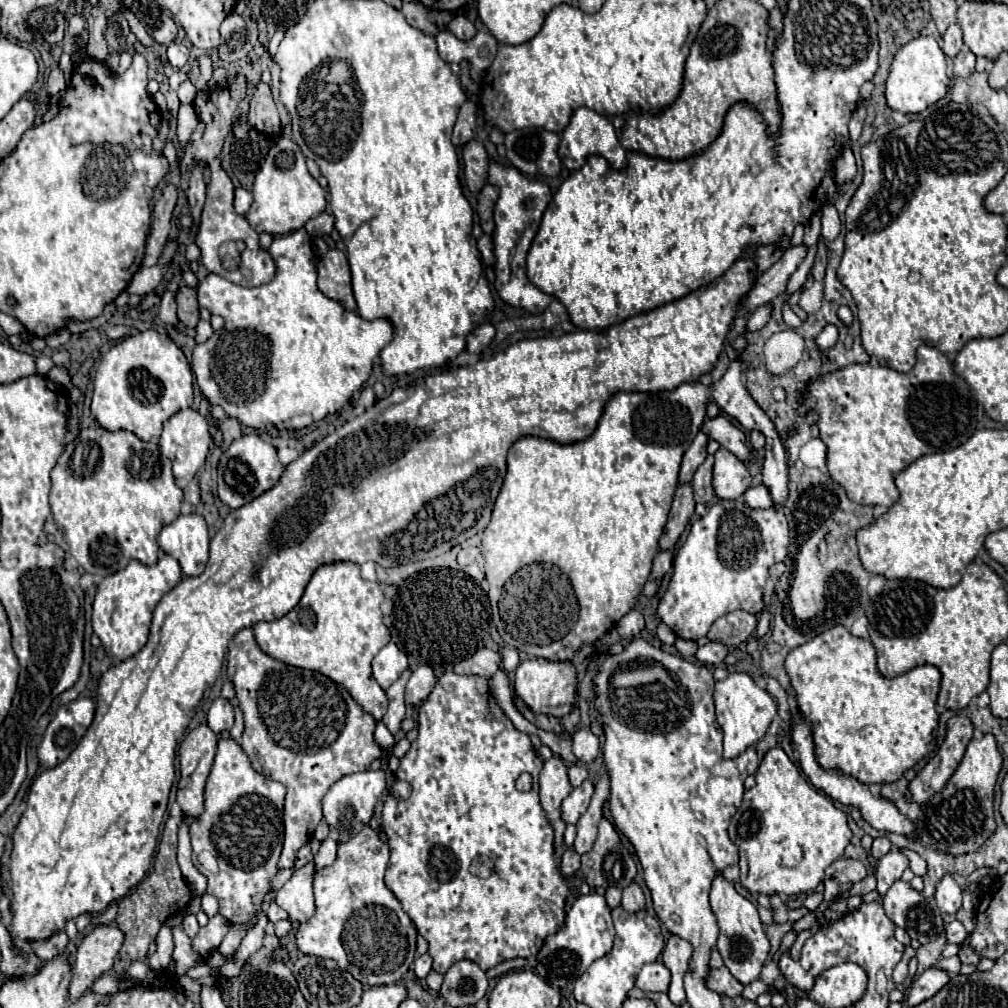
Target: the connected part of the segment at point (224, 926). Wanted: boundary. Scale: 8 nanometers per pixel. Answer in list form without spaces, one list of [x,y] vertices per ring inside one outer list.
[[[217,913],[215,917],[209,919],[209,923],[207,923],[205,927],[201,927],[199,933],[191,939],[191,947],[193,947],[195,953],[199,953],[201,957],[207,957],[209,953],[213,953],[213,951],[221,945],[221,941],[223,941],[223,937],[225,937],[227,931],[229,931],[229,921],[225,921],[225,917],[221,917],[221,915]]]

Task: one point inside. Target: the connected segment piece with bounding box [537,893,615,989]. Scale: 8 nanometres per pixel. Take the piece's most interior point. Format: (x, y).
(588, 934)

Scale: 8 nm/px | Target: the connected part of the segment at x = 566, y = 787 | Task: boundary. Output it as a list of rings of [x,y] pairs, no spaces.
[[[551,757],[545,761],[541,777],[541,807],[549,819],[549,825],[555,831],[555,849],[561,853],[565,849],[563,845],[563,833],[565,833],[565,821],[561,819],[561,803],[571,793],[571,783],[567,777],[567,767],[559,757]]]

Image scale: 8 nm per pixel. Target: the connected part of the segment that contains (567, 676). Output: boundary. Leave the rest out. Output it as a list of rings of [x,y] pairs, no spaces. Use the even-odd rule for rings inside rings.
[[[541,657],[525,659],[515,671],[515,693],[531,711],[563,717],[573,709],[577,699],[577,669],[571,661],[545,661]]]

